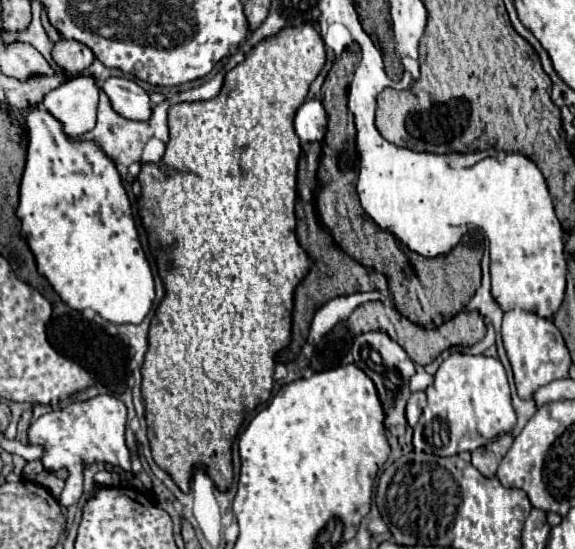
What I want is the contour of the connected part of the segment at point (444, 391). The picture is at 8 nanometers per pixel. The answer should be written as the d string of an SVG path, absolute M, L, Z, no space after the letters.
M460 352L450 354L434 374L434 384L428 386L426 396L426 408L432 412L432 418L426 422L428 426L414 428L414 448L422 452L436 456L472 452L516 426L506 370L498 358Z

